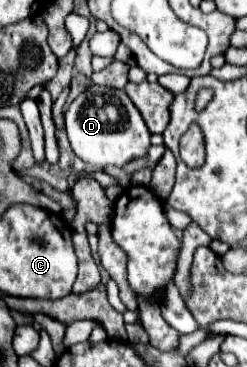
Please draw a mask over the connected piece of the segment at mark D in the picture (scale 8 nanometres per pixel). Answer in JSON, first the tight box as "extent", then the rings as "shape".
{"extent":[64,84,150,168],"shape":[[[92,84],[68,106],[64,122],[76,156],[96,168],[124,166],[150,148],[150,130],[124,90]]]}

